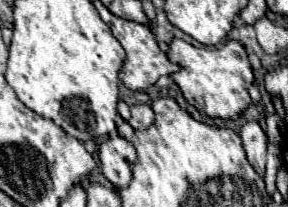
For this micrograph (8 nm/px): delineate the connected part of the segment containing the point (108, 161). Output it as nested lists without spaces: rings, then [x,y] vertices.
[[[108,138],[98,150],[102,174],[116,186],[126,188],[132,180],[132,166],[136,164],[136,148],[124,138]]]

